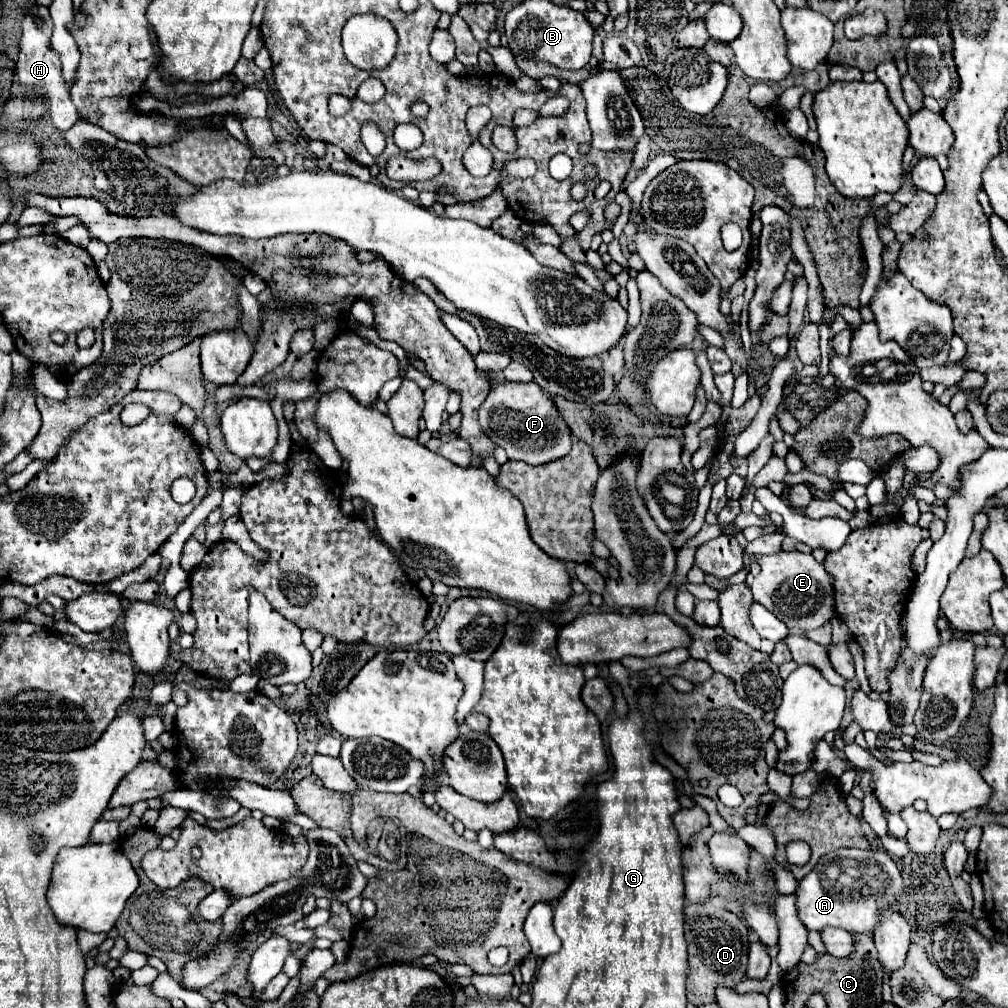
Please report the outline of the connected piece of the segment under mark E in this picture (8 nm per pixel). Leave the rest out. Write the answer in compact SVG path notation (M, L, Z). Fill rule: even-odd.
M781 550L771 556L755 556L755 558L761 566L761 572L755 576L751 584L753 598L755 602L771 610L789 628L799 628L803 632L815 630L835 616L833 586L829 582L829 574L823 568L823 564L819 564L811 554Z

